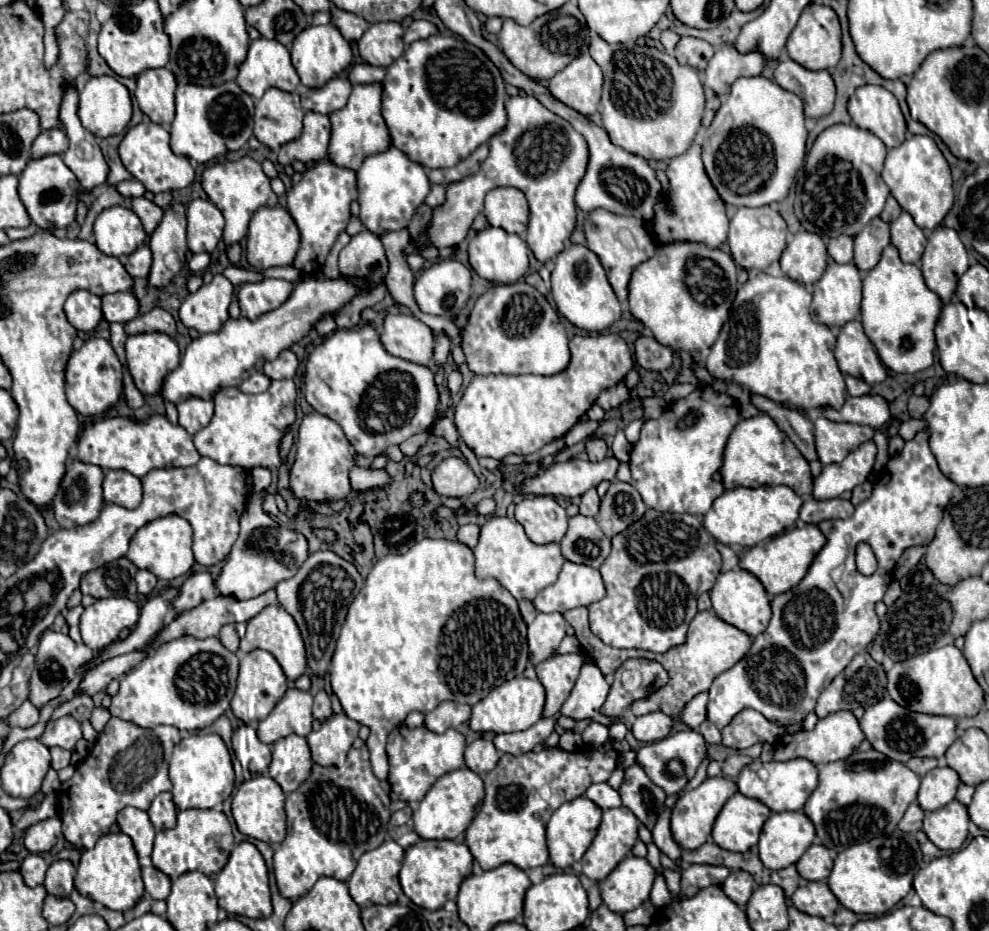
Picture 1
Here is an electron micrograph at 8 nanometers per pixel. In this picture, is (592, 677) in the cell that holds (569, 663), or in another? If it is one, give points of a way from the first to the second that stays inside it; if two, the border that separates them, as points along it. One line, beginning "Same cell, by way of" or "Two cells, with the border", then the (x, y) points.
Two cells, with the border (559, 714), (562, 704), (568, 699), (578, 679), (580, 670), (585, 663)

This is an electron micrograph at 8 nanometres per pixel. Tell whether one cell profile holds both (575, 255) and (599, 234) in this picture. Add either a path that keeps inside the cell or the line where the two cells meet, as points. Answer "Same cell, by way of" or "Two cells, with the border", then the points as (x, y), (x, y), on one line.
Two cells, with the border (586, 245), (600, 259), (606, 271), (608, 282), (610, 282), (610, 286), (612, 286), (618, 300), (623, 305)

